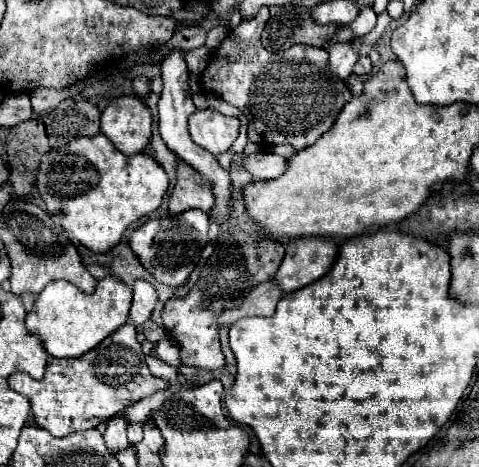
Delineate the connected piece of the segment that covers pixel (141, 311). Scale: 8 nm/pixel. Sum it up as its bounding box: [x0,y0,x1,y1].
[131,281,157,327]

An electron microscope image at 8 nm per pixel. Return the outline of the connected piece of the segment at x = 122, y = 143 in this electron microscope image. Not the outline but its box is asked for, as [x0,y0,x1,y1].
[101,97,151,155]

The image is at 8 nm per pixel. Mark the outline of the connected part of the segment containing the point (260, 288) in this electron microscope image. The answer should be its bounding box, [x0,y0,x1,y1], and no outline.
[219,281,283,327]

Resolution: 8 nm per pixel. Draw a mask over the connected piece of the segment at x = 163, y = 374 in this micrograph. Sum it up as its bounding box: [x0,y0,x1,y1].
[147,359,181,383]

